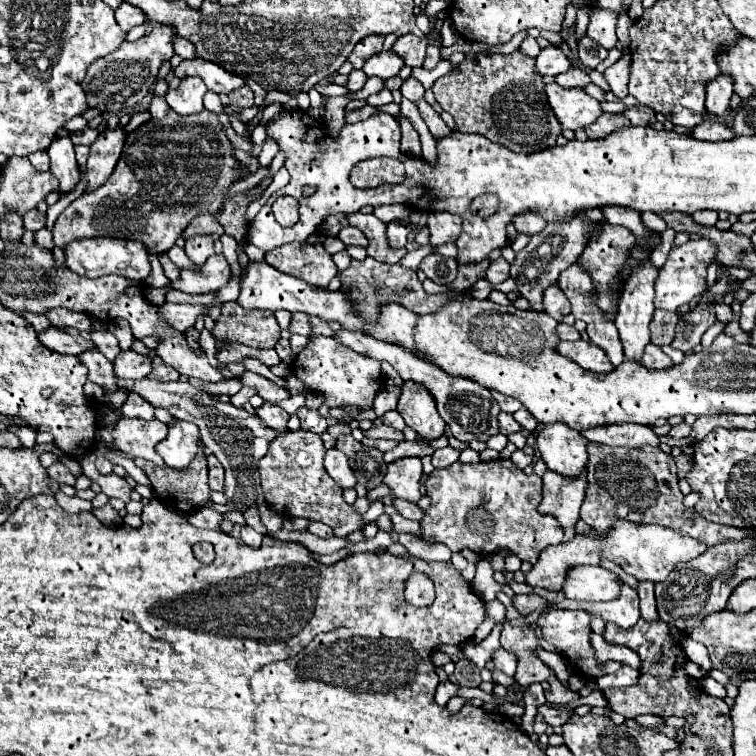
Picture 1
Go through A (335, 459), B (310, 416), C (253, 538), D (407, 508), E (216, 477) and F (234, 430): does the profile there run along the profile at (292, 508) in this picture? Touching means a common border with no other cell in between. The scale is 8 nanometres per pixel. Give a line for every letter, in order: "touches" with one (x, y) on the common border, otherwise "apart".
A: touches (328, 473)
B: touches (310, 430)
C: apart
D: apart
E: apart
F: touches (258, 471)

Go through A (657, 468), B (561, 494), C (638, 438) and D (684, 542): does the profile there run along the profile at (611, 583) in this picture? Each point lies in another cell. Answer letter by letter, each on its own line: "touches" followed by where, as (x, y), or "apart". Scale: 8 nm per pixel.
A: apart
B: apart
C: apart
D: touches (573, 566)

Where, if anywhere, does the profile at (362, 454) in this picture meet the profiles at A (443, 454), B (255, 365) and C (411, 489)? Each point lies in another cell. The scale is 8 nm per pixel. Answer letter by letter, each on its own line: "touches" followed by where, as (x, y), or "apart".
A: apart
B: apart
C: touches (385, 473)

